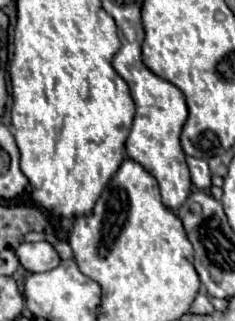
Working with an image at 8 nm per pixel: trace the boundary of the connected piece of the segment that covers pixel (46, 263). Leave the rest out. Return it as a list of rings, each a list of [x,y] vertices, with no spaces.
[[[24,242],[16,256],[28,272],[48,272],[60,264],[60,254],[50,242]]]

